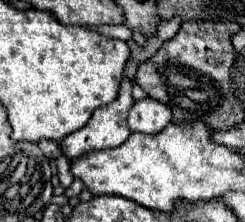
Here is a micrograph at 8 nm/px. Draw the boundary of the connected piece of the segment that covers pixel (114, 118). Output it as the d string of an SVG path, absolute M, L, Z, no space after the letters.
M124 74L116 100L94 110L92 118L88 120L88 124L82 130L66 136L60 142L64 154L70 160L78 158L86 152L92 152L92 150L104 150L104 148L118 146L128 138L130 130L126 126L126 116L134 102L132 86L134 86L134 82Z

